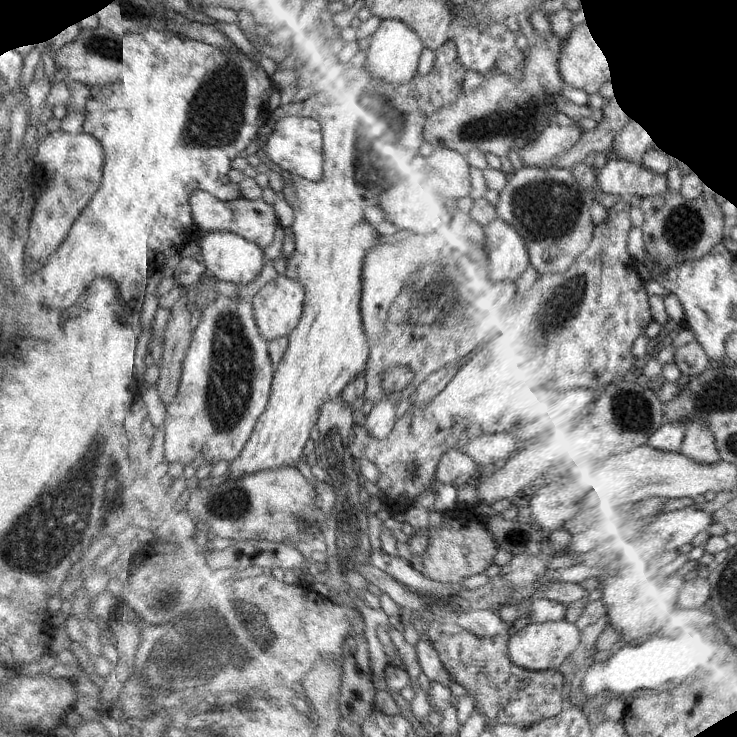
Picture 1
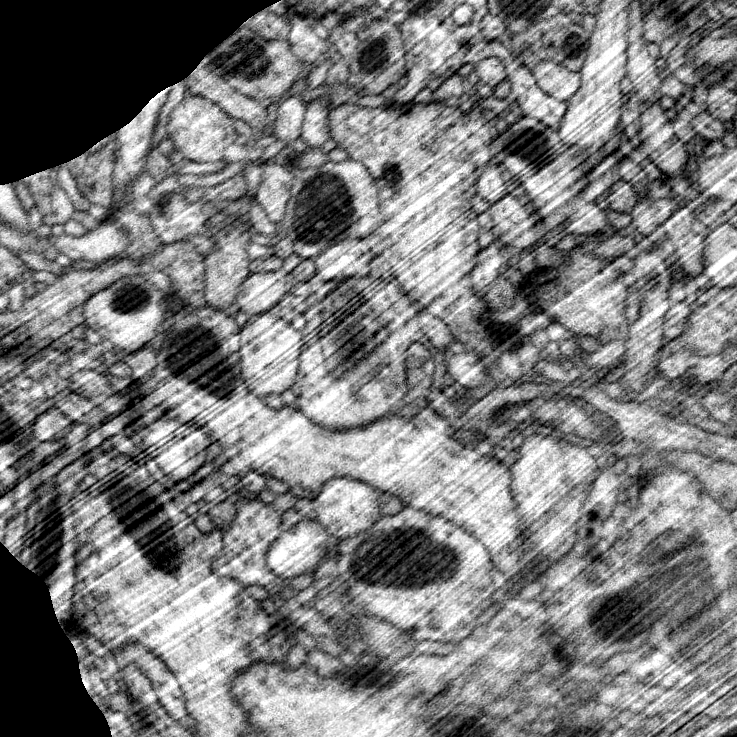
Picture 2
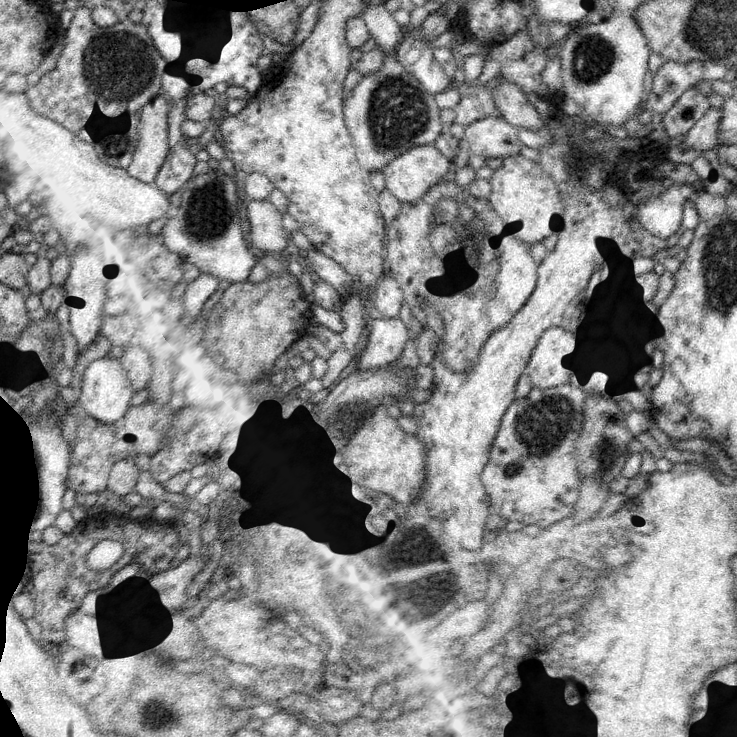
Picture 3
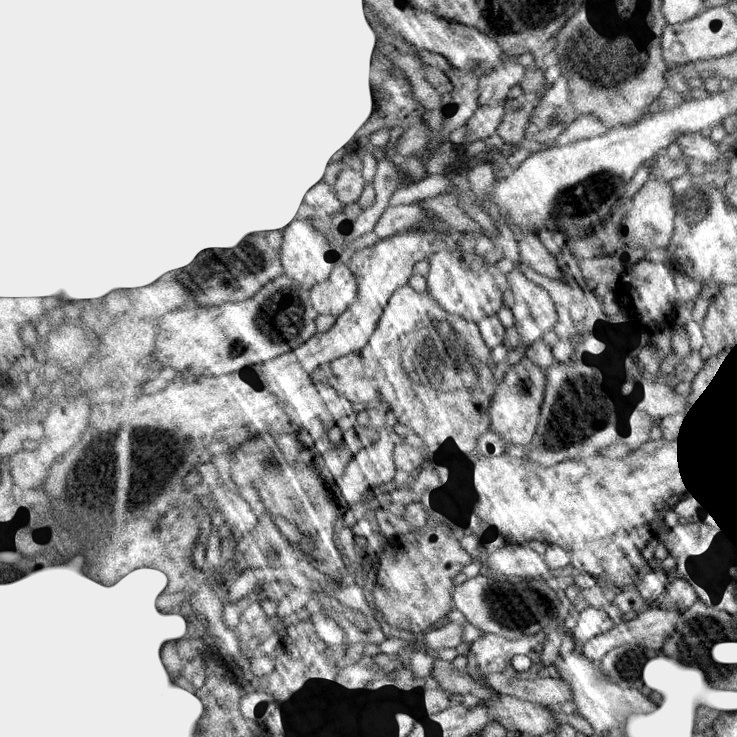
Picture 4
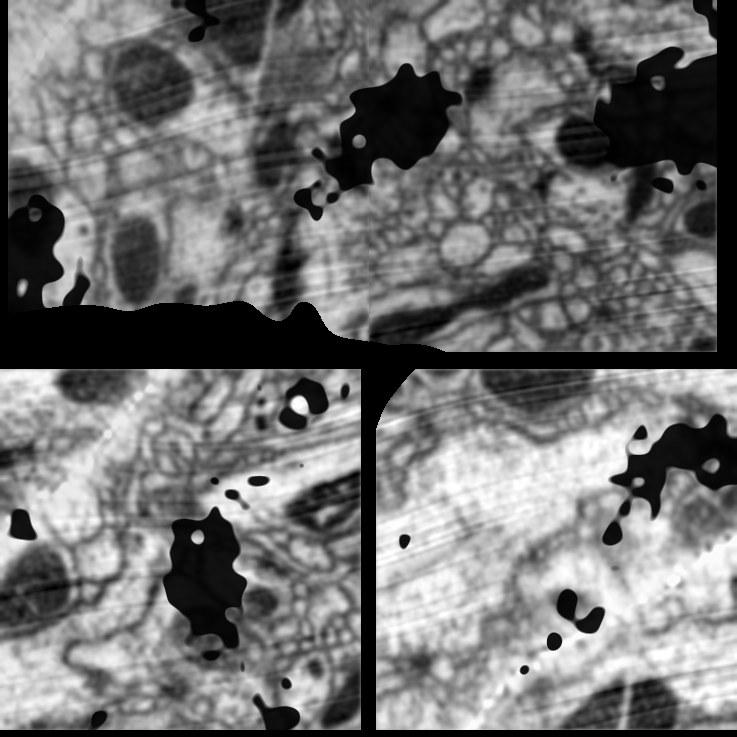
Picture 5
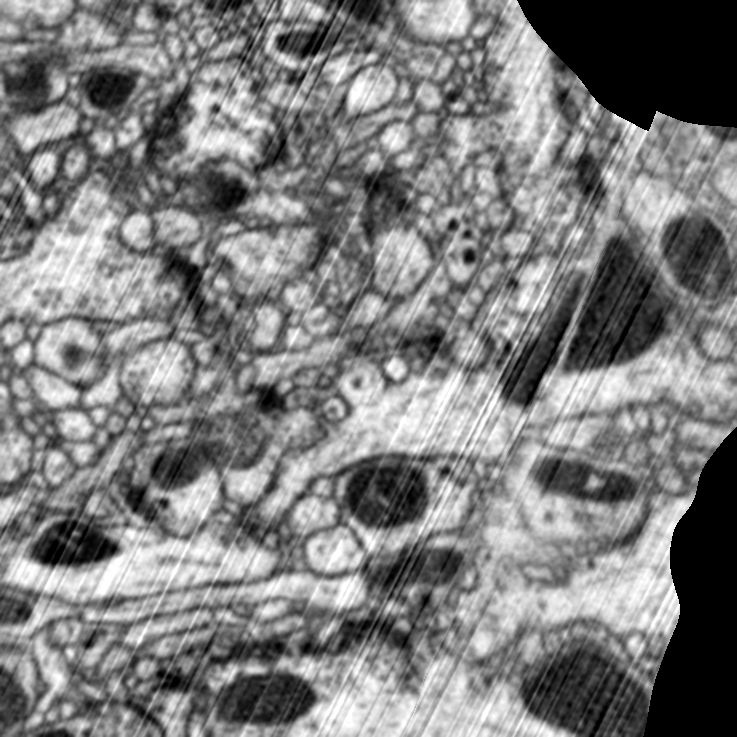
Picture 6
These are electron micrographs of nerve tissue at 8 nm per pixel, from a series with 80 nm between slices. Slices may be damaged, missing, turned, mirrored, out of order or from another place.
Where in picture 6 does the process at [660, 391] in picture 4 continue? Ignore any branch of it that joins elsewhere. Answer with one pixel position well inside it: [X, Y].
[56, 392]

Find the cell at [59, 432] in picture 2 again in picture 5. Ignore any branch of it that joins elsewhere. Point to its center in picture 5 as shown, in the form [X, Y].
[252, 376]

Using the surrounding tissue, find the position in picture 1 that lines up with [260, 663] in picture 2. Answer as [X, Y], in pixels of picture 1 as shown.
[129, 316]

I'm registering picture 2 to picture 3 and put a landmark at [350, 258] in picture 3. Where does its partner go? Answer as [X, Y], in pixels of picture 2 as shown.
[451, 290]

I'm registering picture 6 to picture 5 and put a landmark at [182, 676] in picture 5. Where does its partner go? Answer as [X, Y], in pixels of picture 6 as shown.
[264, 405]

